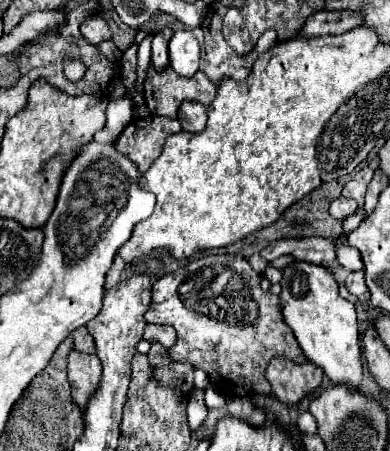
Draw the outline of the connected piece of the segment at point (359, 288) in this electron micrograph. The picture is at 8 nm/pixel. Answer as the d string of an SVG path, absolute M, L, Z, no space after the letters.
M360 270L360 272L350 272L348 276L346 276L346 288L354 294L354 296L358 296L360 300L368 300L368 288L366 288L366 282L364 282L364 272Z

